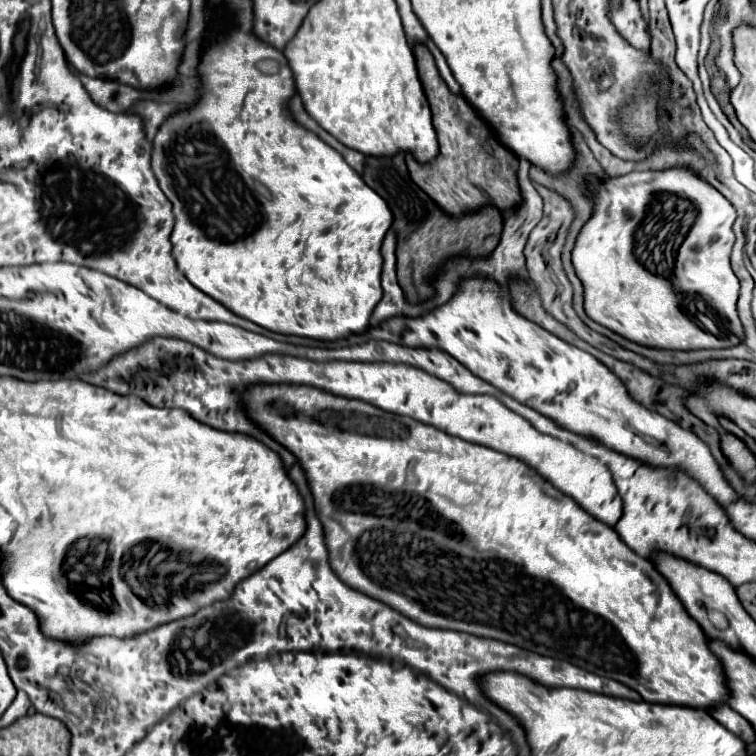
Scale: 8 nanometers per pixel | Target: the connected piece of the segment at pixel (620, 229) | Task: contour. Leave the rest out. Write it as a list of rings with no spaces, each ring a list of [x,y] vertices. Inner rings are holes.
[[[690,167],[664,171],[632,171],[604,183],[592,183],[594,213],[582,227],[572,263],[584,283],[584,309],[600,325],[646,347],[658,349],[724,349],[744,341],[736,311],[740,281],[730,269],[736,209]],[[654,201],[654,217],[646,217]]]

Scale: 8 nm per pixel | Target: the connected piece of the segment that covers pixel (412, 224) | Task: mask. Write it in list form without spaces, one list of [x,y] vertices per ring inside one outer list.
[[[396,153],[390,157],[368,155],[364,163],[362,179],[370,189],[374,189],[388,203],[394,215],[392,231],[396,233],[396,241],[398,241],[396,245],[398,281],[412,303],[430,299],[434,295],[428,281],[436,273],[436,267],[444,263],[444,259],[460,253],[490,255],[492,249],[498,245],[500,231],[502,231],[502,215],[496,207],[484,205],[462,217],[452,217],[444,213],[424,191],[420,191],[410,181],[406,173],[404,153]]]

